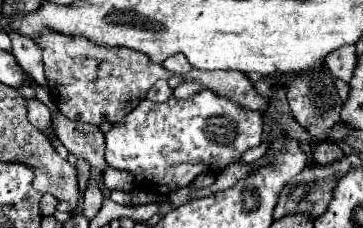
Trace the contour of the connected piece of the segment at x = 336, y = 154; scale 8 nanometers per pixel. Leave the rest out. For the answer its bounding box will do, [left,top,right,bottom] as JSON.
[314,142,346,166]

